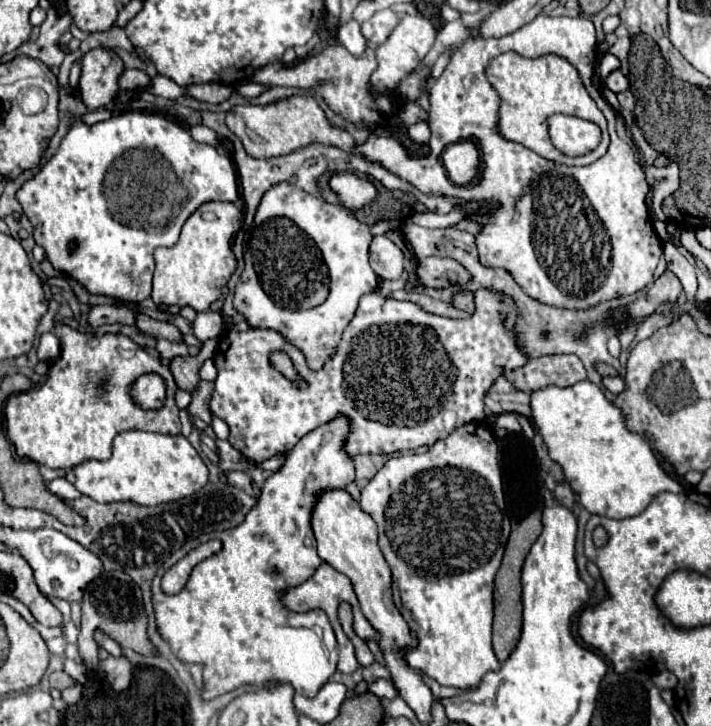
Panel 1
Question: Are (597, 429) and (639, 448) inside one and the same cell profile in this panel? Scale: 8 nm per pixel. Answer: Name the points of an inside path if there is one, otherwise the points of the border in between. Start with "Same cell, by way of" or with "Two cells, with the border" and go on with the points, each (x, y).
Same cell, by way of (618, 438)

